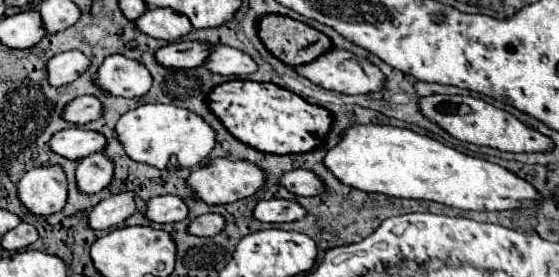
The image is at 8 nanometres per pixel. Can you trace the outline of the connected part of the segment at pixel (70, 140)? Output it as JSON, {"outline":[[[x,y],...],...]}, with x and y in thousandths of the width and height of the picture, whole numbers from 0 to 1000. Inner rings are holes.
{"outline":[[[131,455],[131,462],[102,477],[91,498],[88,527],[95,549],[102,549],[123,578],[145,578],[152,563],[163,563],[166,549],[184,542],[191,527],[191,498],[181,477]]]}

